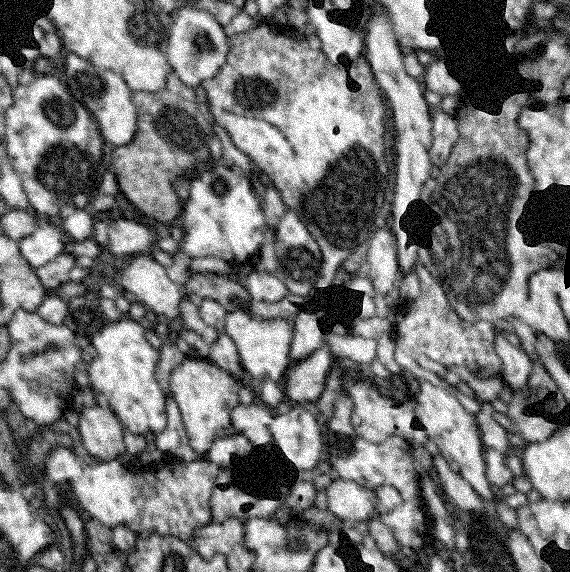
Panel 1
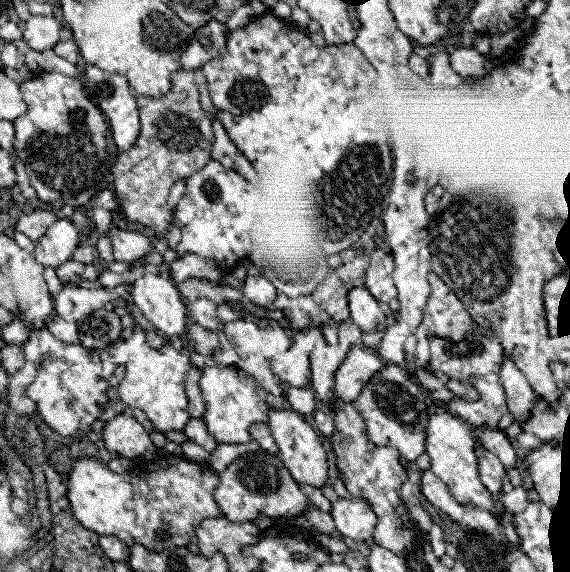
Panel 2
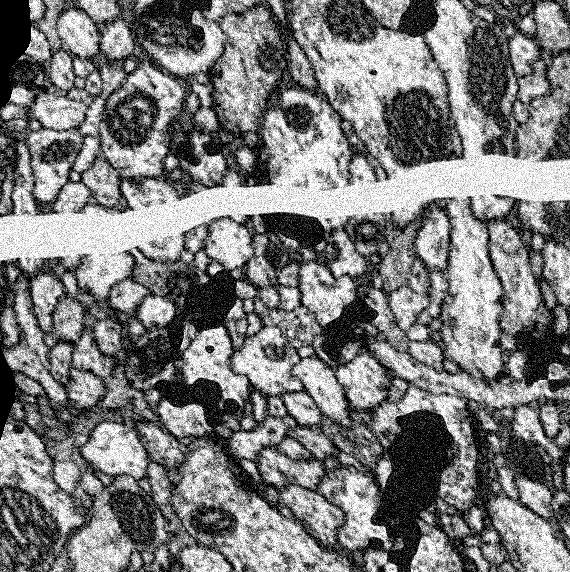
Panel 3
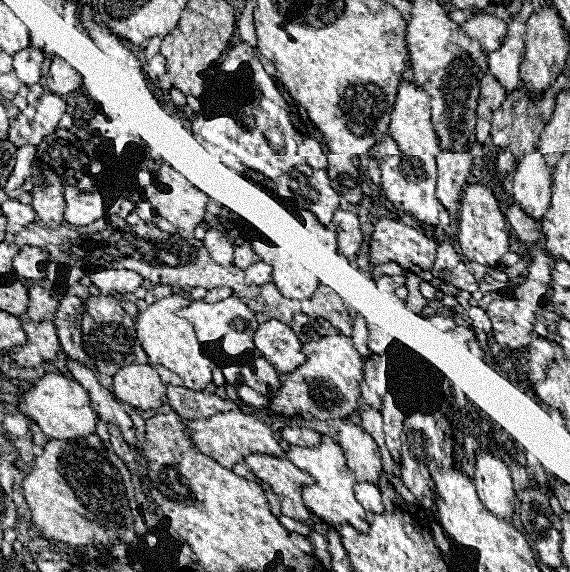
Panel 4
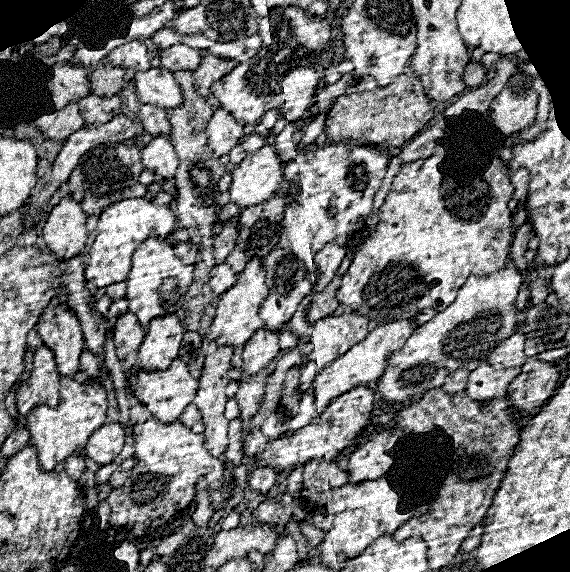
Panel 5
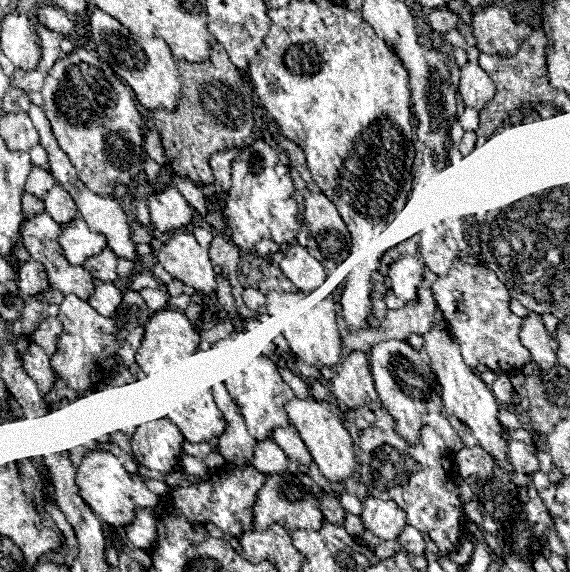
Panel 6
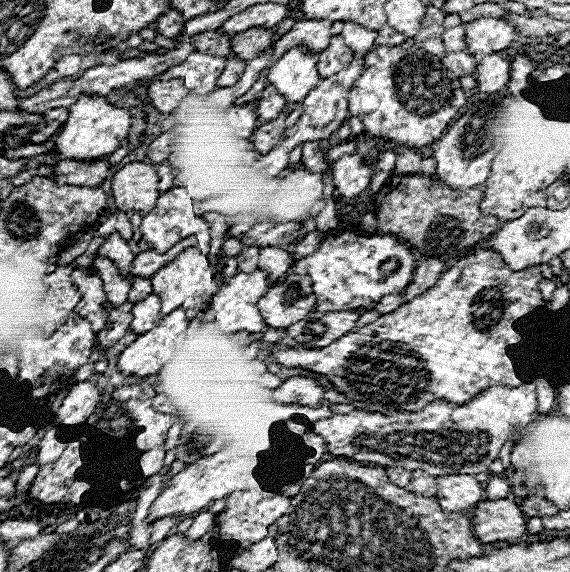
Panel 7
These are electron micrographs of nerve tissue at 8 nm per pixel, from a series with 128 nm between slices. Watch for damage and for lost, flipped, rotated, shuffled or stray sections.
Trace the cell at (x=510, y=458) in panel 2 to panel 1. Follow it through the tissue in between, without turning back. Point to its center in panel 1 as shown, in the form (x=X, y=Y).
(x=494, y=435)

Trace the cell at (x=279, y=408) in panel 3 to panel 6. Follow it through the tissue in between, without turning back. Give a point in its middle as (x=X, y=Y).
(x=269, y=458)

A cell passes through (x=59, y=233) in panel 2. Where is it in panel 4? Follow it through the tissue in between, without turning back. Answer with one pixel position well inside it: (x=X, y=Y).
(x=30, y=266)

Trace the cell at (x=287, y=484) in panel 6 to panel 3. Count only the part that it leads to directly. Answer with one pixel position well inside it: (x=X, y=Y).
(x=275, y=468)

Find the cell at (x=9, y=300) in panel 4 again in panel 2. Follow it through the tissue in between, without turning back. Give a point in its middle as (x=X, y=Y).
(x=0, y=291)

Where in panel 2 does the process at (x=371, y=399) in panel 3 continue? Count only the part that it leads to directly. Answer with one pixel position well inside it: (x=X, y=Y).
(x=360, y=365)

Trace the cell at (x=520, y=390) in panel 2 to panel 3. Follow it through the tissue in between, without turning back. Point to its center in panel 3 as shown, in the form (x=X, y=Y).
(x=561, y=269)

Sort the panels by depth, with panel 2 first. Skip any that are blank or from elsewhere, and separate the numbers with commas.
2, 1, 6, 7, 3, 5, 4

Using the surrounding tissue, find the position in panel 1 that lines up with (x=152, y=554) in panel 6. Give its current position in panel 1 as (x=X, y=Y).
(x=123, y=547)

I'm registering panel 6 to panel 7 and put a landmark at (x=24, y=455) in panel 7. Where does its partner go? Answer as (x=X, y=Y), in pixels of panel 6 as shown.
(x=414, y=560)

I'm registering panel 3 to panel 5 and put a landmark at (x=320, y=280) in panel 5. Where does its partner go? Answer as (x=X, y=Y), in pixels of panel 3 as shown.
(x=375, y=219)

